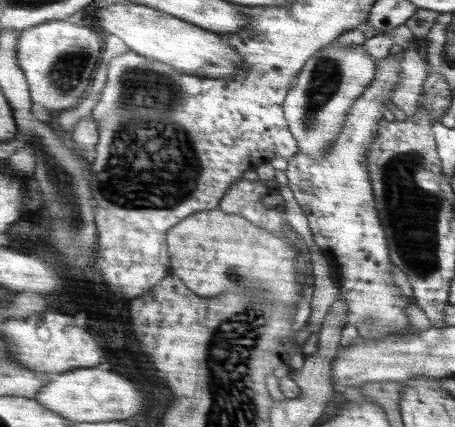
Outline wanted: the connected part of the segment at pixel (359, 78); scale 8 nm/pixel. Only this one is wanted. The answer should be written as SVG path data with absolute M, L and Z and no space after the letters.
M335 42L308 58L283 106L284 117L290 133L296 139L298 151L308 153L312 159L320 159L327 152L329 144L338 139L336 135L343 128L348 109L372 82L376 65L362 45L336 48Z

